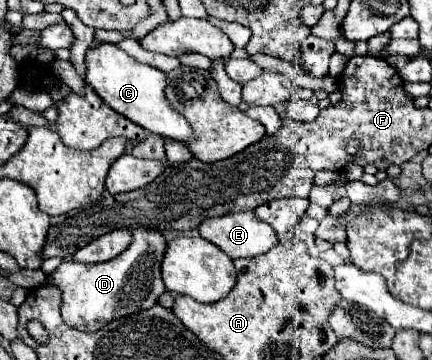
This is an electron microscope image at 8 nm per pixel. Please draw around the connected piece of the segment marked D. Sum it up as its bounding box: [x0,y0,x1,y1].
[47,230,165,332]

